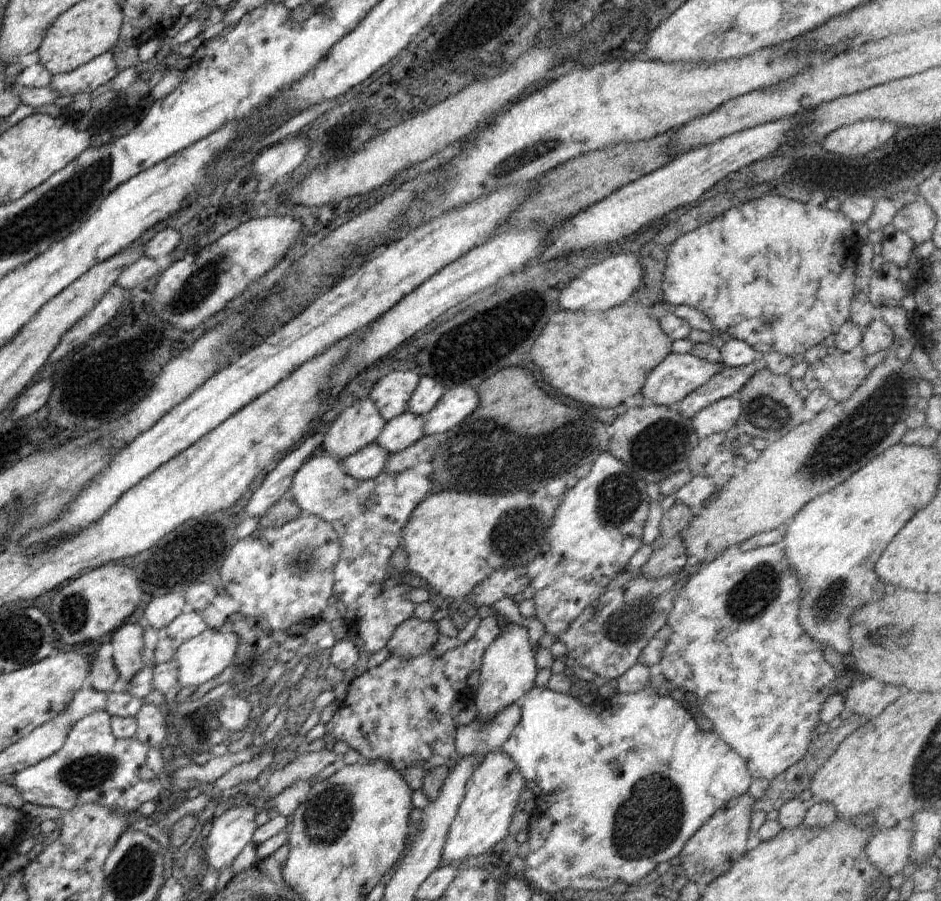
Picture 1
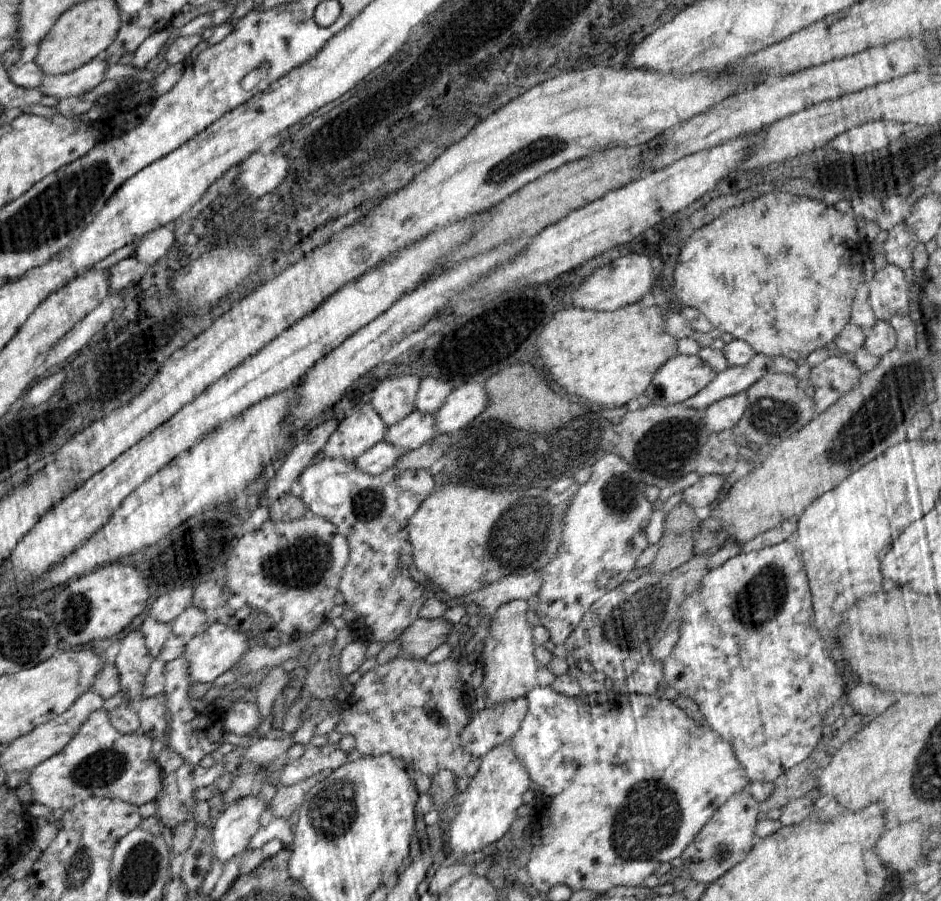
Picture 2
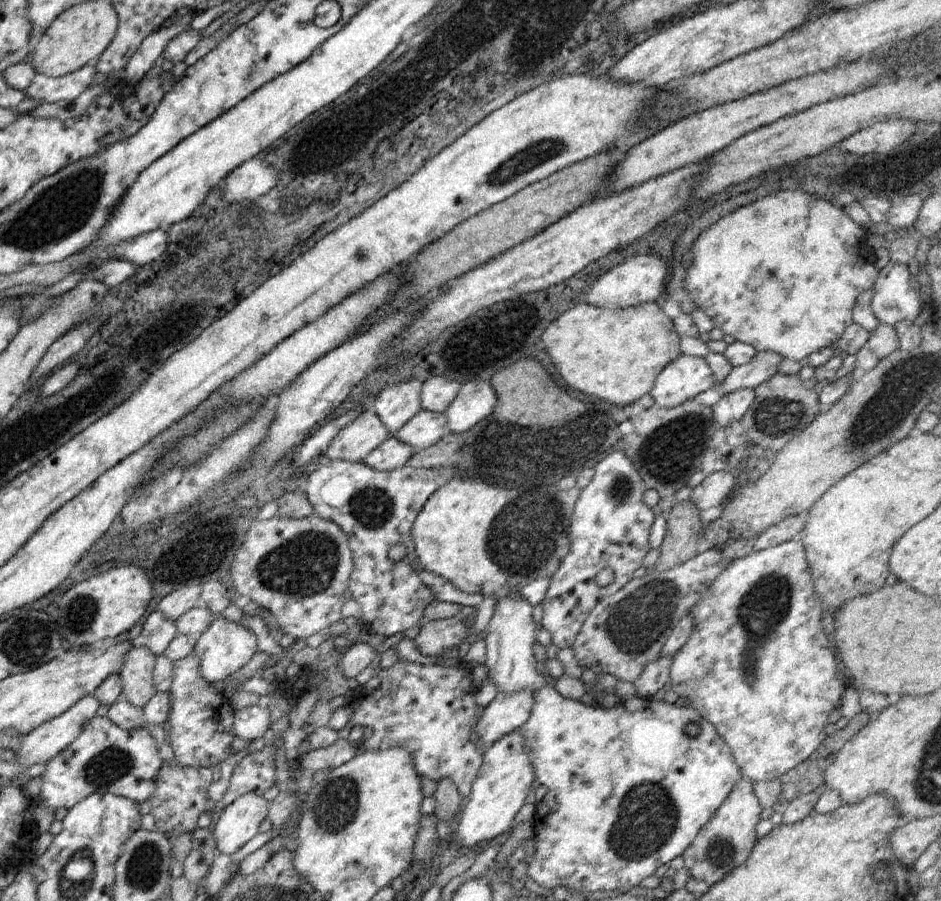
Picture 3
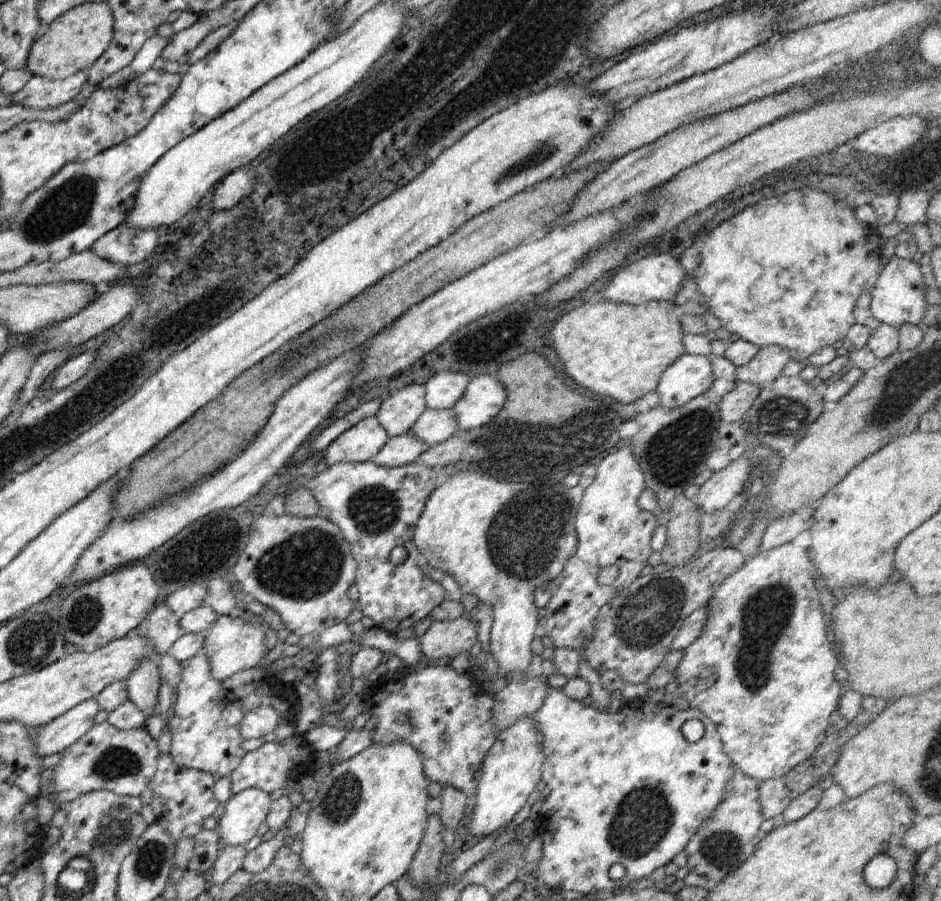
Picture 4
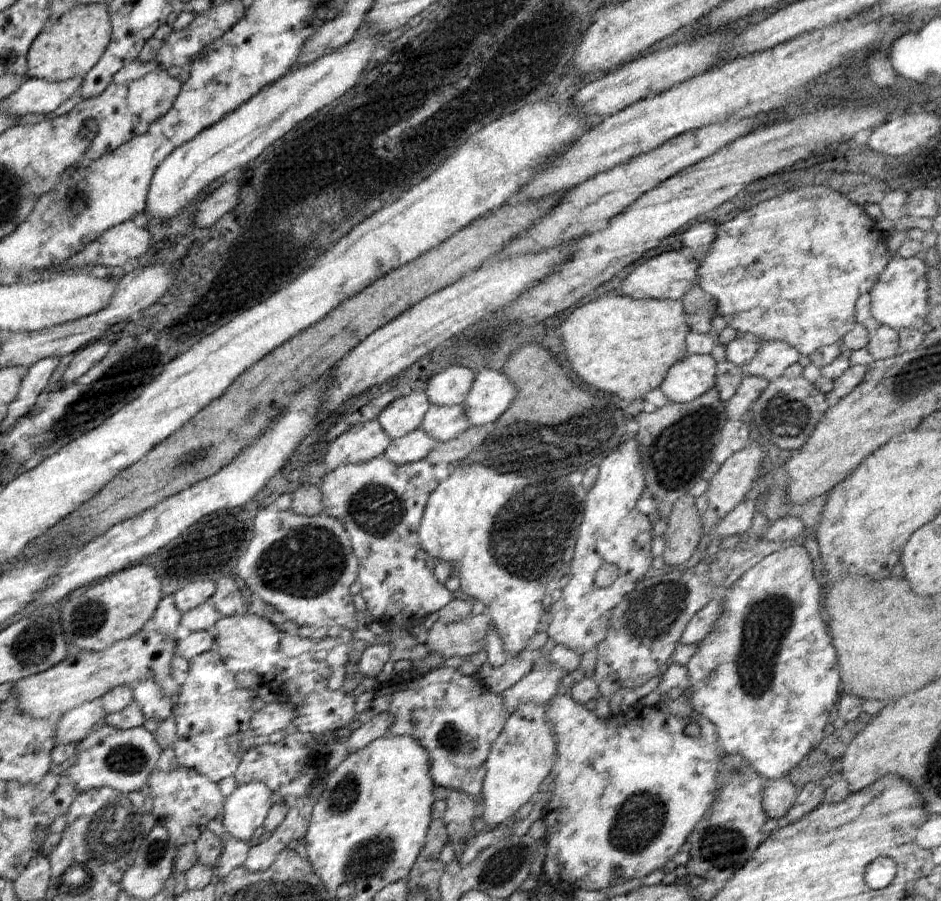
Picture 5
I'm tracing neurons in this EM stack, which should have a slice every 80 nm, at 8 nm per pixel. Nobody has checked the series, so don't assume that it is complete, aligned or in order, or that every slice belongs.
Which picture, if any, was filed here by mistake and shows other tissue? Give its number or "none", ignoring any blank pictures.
none

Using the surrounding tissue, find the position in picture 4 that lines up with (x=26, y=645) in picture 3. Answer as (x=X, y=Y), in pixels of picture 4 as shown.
(x=26, y=645)

